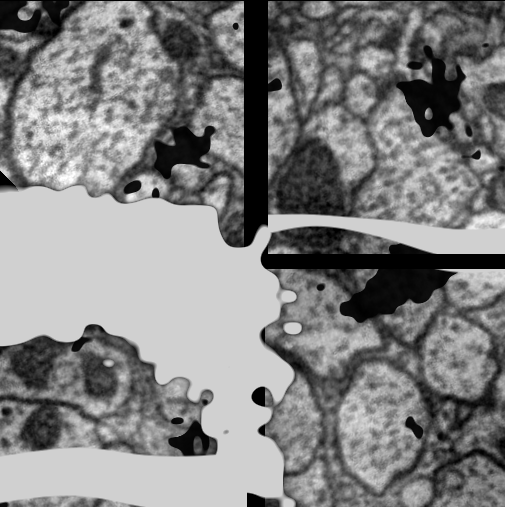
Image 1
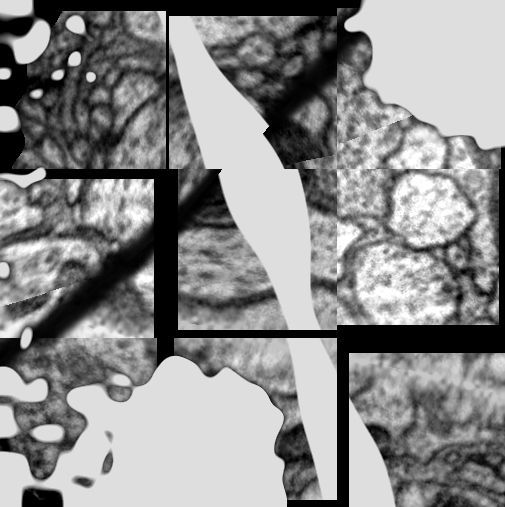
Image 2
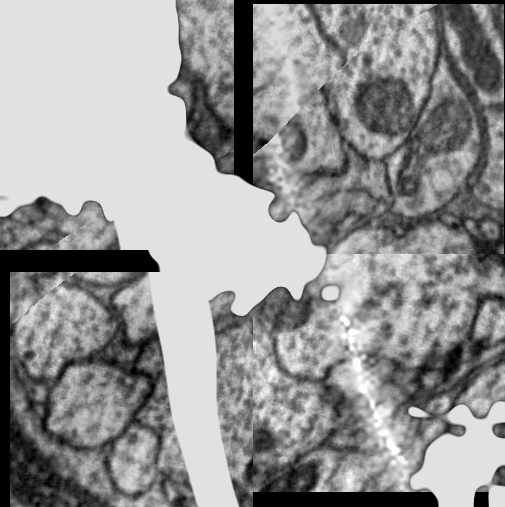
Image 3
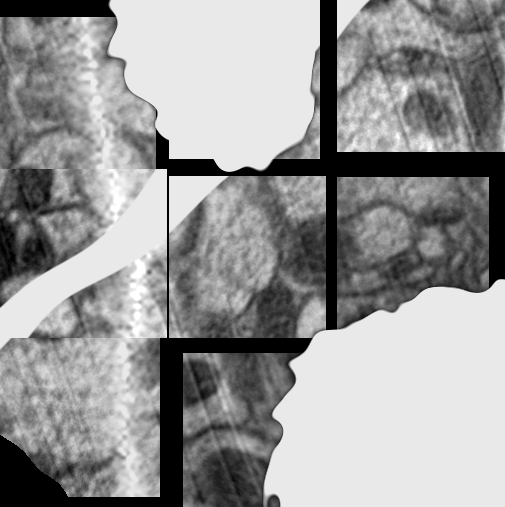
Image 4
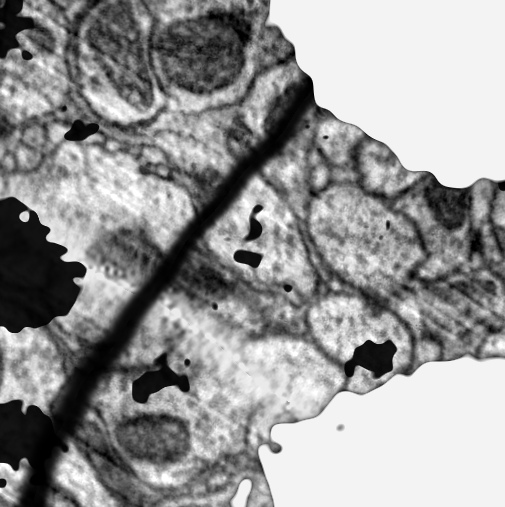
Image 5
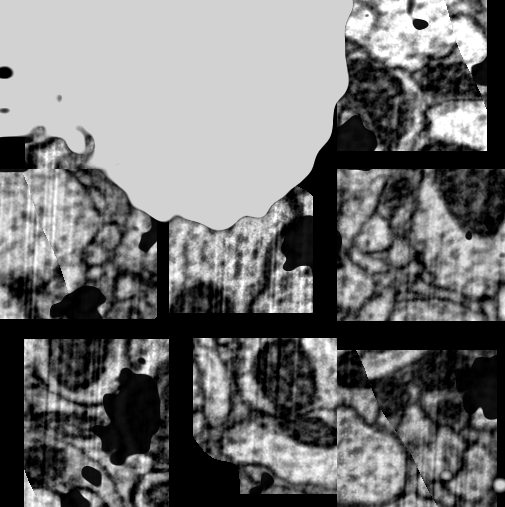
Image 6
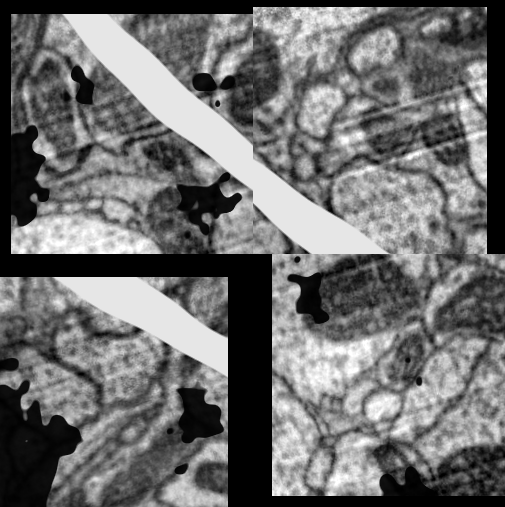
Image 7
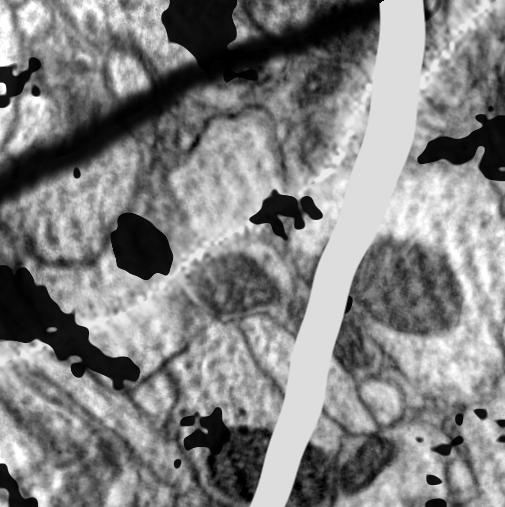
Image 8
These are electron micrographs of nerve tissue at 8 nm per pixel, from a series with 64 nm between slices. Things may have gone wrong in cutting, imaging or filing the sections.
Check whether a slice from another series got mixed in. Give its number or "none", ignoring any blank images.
none

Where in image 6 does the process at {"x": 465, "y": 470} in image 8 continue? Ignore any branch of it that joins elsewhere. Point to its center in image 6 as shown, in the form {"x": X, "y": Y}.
{"x": 374, "y": 312}

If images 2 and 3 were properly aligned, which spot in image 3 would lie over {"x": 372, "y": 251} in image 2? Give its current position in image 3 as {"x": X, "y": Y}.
{"x": 101, "y": 339}

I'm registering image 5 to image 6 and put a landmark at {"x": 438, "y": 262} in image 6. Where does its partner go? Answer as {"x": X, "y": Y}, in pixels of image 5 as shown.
{"x": 86, "y": 331}

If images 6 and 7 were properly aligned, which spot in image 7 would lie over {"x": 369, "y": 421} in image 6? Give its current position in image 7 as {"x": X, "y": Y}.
{"x": 399, "y": 167}

